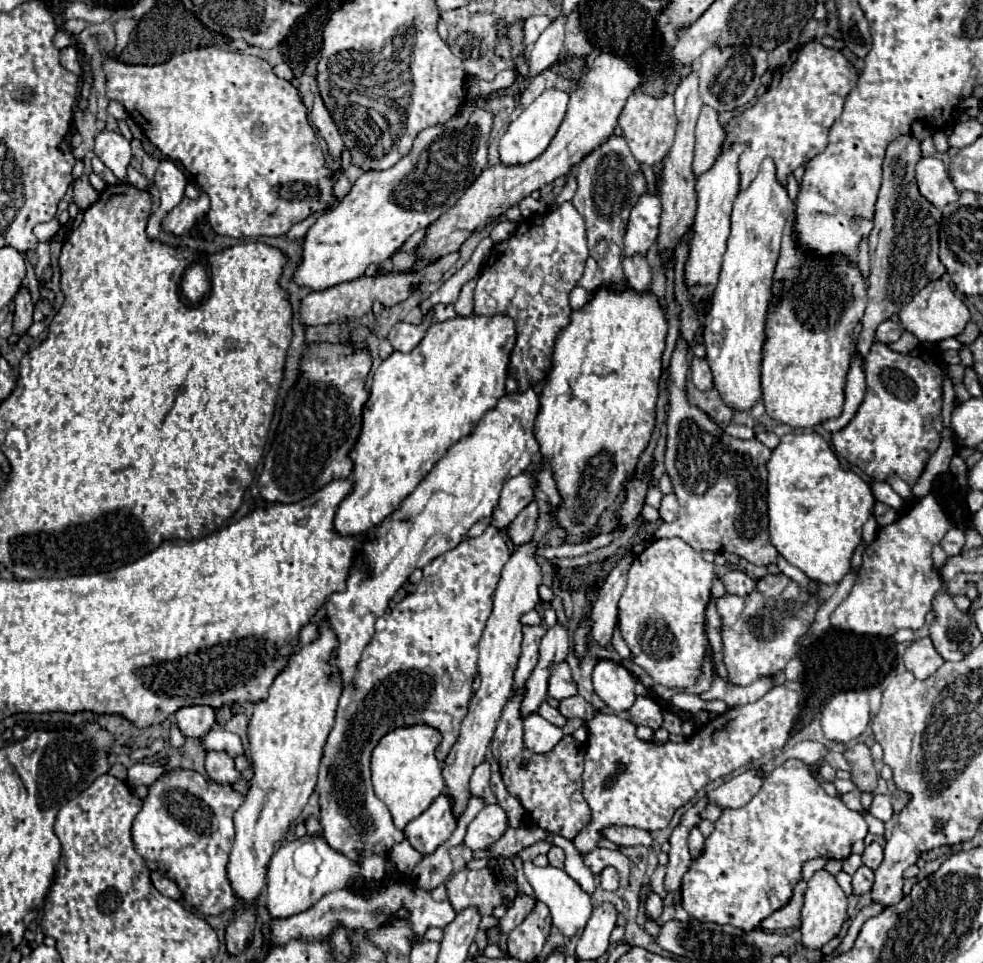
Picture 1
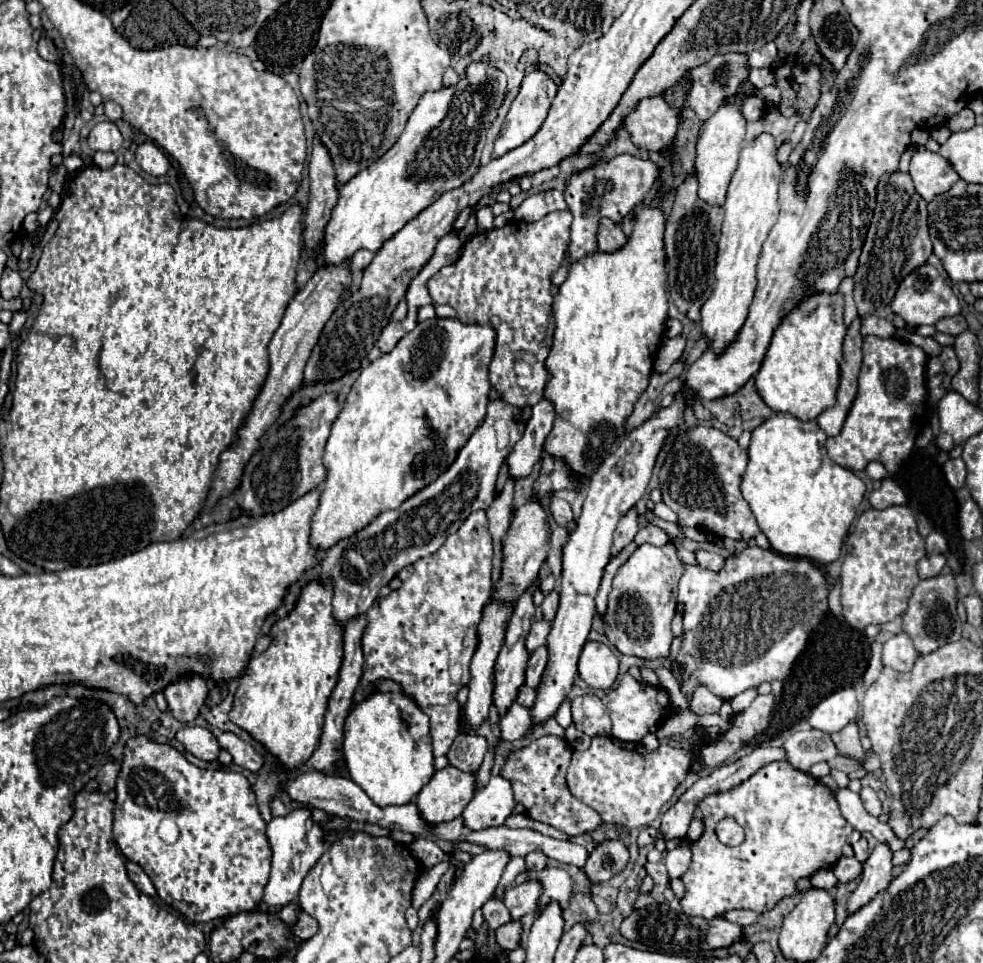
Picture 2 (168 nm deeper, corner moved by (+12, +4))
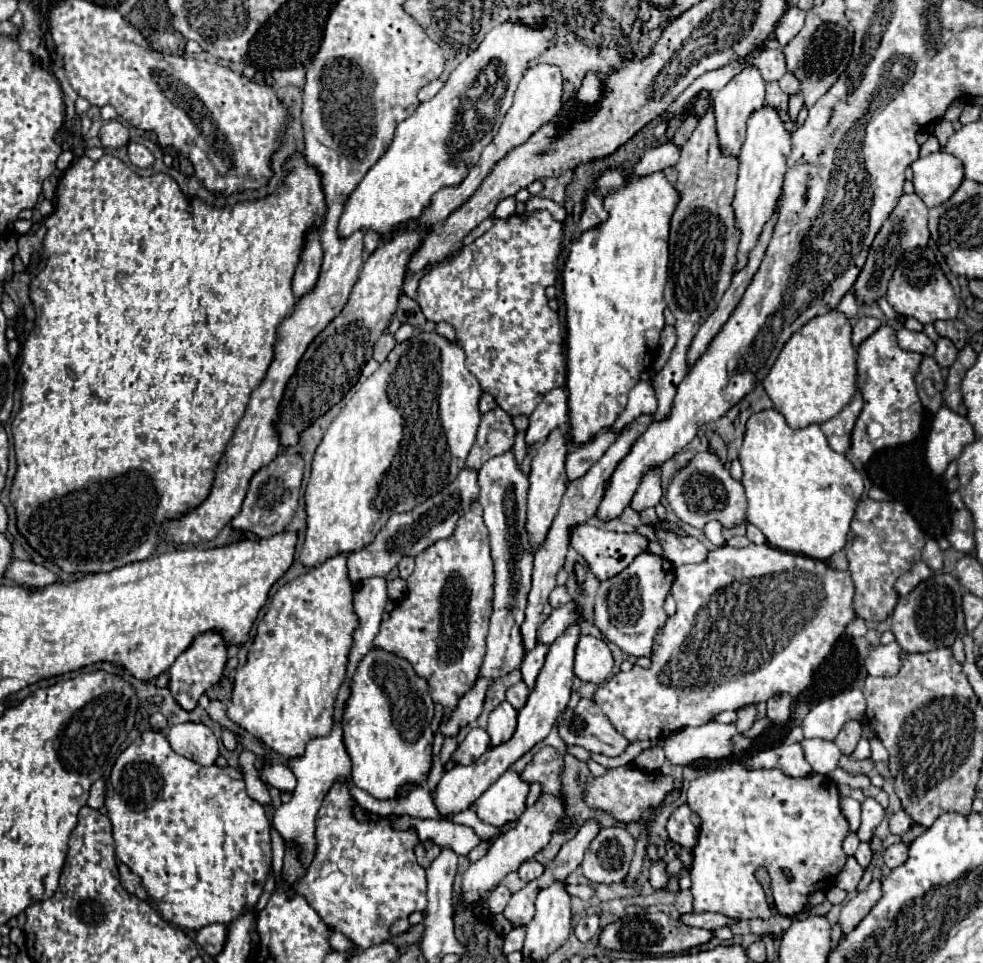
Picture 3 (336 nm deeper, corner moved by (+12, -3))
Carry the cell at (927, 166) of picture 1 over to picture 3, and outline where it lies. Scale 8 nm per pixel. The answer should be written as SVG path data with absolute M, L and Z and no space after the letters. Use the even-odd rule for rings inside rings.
M944 150L918 158L912 164L912 172L916 194L928 208L944 204L964 180L962 162Z

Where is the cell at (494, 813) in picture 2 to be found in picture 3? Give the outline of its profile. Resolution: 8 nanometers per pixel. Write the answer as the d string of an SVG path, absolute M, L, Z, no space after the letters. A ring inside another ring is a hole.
M506 770L478 800L476 800L476 814L480 820L502 826L506 822L518 820L518 816L526 808L530 784L520 778L518 772Z

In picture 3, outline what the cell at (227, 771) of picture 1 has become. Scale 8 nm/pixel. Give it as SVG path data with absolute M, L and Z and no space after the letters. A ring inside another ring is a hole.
M202 722L174 724L168 732L172 750L198 764L214 764L218 758L218 740Z

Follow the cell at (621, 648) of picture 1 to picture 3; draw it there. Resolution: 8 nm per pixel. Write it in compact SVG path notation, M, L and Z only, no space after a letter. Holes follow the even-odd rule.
M580 524L580 528L572 530L572 548L580 552L580 556L588 562L590 570L596 574L596 578L608 580L616 574L620 574L638 554L648 550L648 538L642 534L624 534L624 532L608 532L594 528L590 524Z

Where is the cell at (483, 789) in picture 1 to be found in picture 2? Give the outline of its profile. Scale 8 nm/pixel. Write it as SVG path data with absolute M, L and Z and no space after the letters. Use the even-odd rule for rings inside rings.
M460 733L446 753L450 765L464 773L476 773L488 751L486 739L474 733Z

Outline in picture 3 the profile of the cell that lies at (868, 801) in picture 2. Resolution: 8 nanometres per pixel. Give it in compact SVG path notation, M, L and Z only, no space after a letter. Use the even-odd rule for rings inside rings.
M866 798L862 804L862 824L858 828L858 838L862 842L870 842L872 832L882 822L882 818L884 818L884 808L874 798Z

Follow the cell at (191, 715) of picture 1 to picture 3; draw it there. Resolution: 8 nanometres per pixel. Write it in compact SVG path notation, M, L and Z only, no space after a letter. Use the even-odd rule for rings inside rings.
M208 630L200 636L196 636L196 640L190 644L190 648L186 648L178 658L176 662L170 666L170 682L168 682L168 688L172 692L172 696L176 698L176 702L184 708L184 710L192 710L196 708L198 704L198 698L210 688L214 686L220 676L222 676L222 670L224 670L224 664L226 664L226 654L228 654L228 646L222 638L220 632L216 630Z

